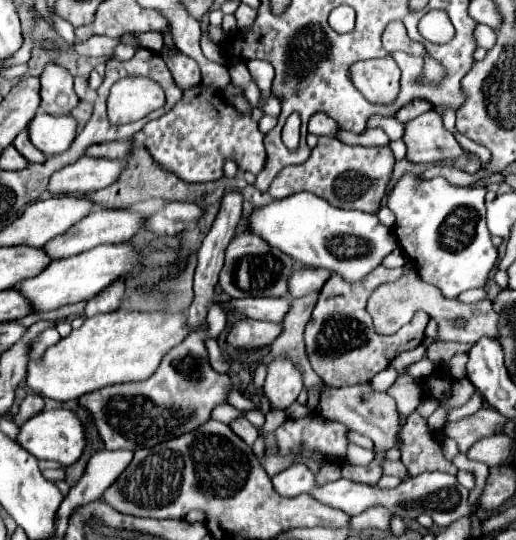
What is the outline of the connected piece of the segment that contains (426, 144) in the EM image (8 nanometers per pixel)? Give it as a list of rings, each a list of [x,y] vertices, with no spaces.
[[[434,111],[408,121],[404,141],[408,145],[406,157],[412,163],[436,163],[462,155],[460,143],[446,131],[440,115]]]

